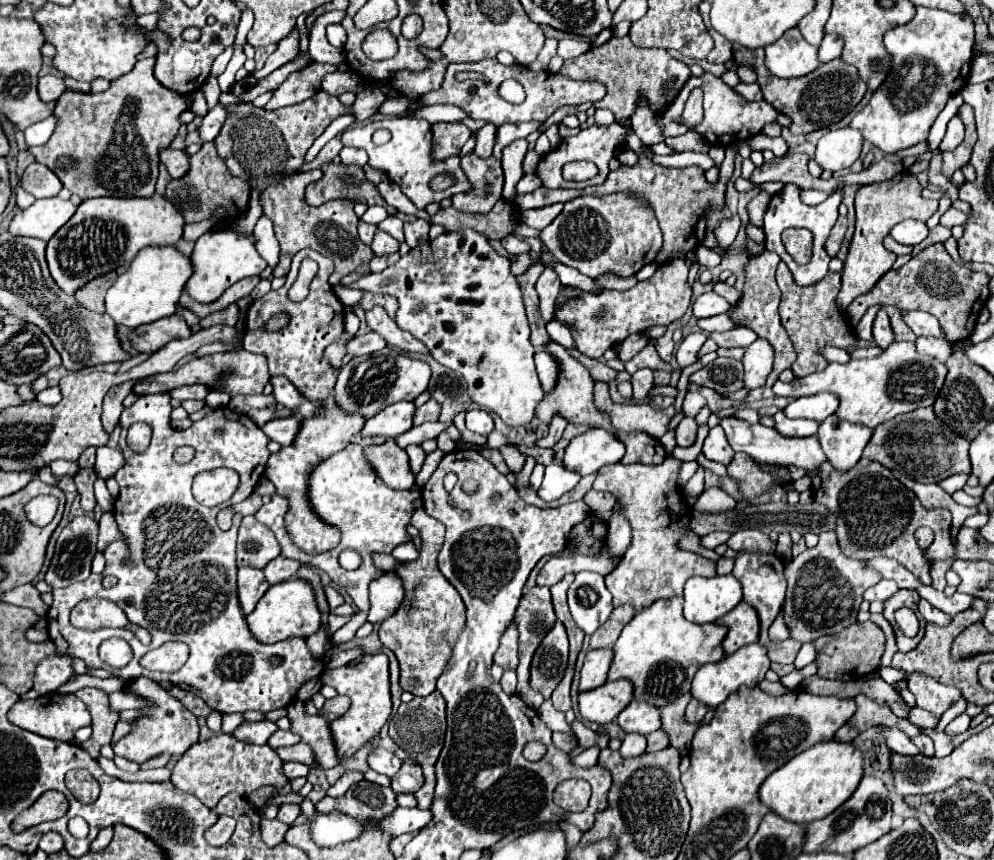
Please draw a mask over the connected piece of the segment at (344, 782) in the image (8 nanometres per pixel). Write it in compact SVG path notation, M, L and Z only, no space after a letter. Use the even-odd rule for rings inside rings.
M349 771L341 776L326 792L326 795L336 798L342 796L353 784L363 780L363 773L359 771Z

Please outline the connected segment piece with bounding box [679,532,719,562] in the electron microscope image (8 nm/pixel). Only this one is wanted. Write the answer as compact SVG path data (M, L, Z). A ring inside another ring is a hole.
M693 532L684 535L679 541L679 547L684 550L688 550L697 553L707 559L717 562L719 555L711 549L707 549L702 546L700 537Z

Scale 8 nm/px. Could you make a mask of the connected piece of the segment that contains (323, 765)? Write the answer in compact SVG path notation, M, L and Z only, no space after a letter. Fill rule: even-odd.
M293 700L287 706L287 712L289 712L287 716L291 720L291 732L303 736L301 740L313 748L319 768L327 770L327 768L337 766L341 762L341 758L335 750L329 720L323 716L309 716L305 712L305 704L301 700Z

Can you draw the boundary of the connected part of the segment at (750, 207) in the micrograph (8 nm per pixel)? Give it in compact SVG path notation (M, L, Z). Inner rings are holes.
M759 192L749 204L747 204L747 212L749 212L749 224L753 226L763 226L763 219L765 212L767 212L767 206L771 202L771 194L767 192Z

